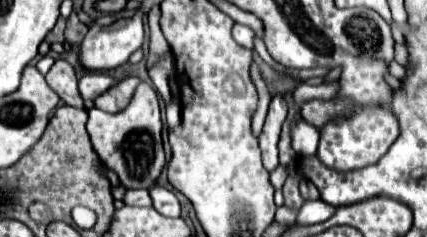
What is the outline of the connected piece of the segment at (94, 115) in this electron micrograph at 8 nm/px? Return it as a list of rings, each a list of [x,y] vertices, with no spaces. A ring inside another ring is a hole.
[[[141,82],[125,110],[111,114],[99,108],[89,110],[87,132],[95,152],[107,168],[117,172],[125,188],[151,188],[165,166],[165,152],[161,142],[161,112],[155,90]]]

